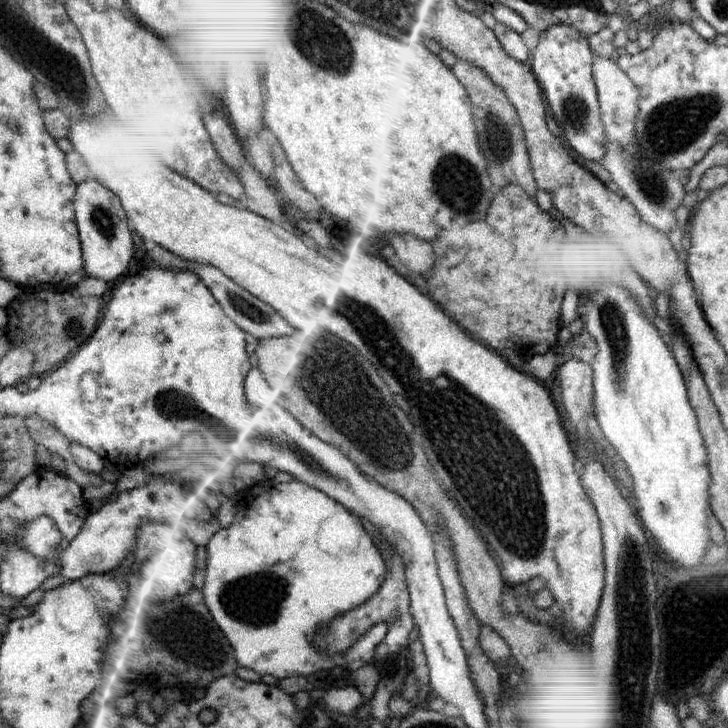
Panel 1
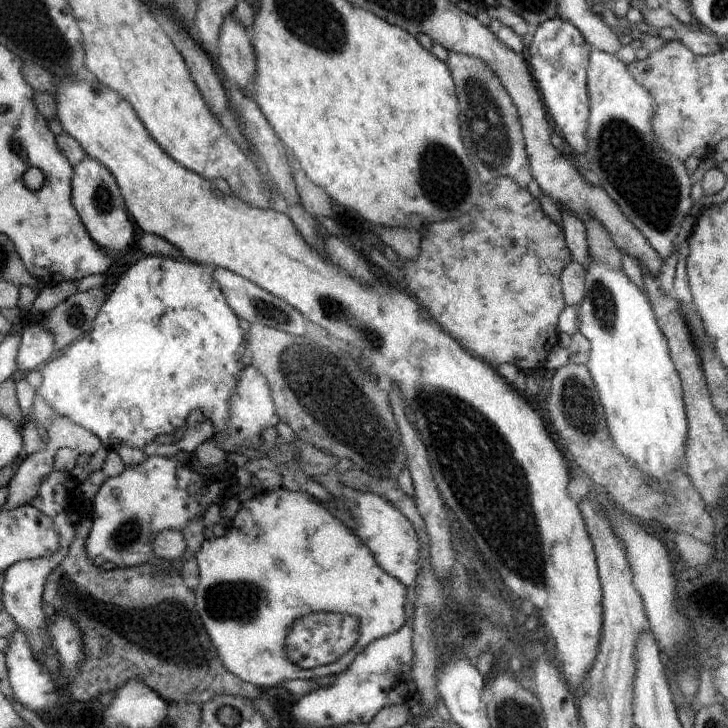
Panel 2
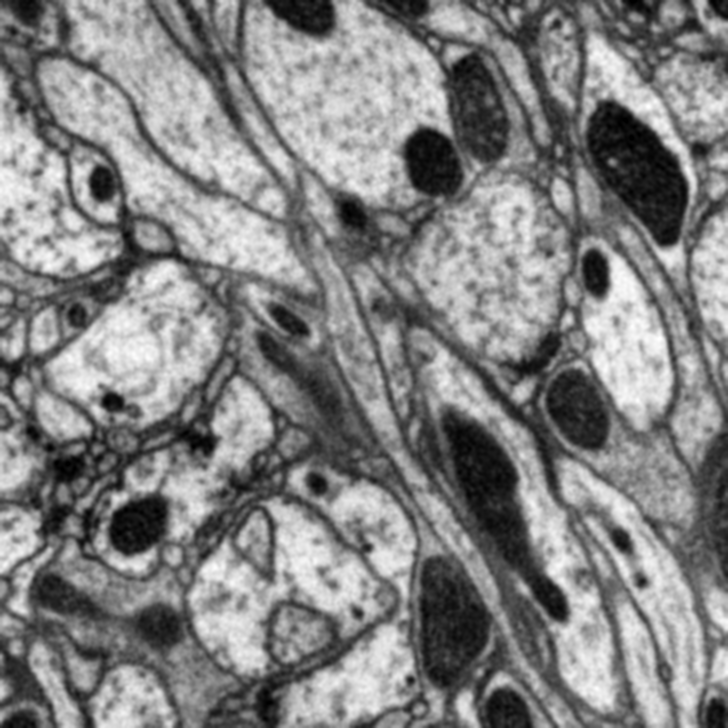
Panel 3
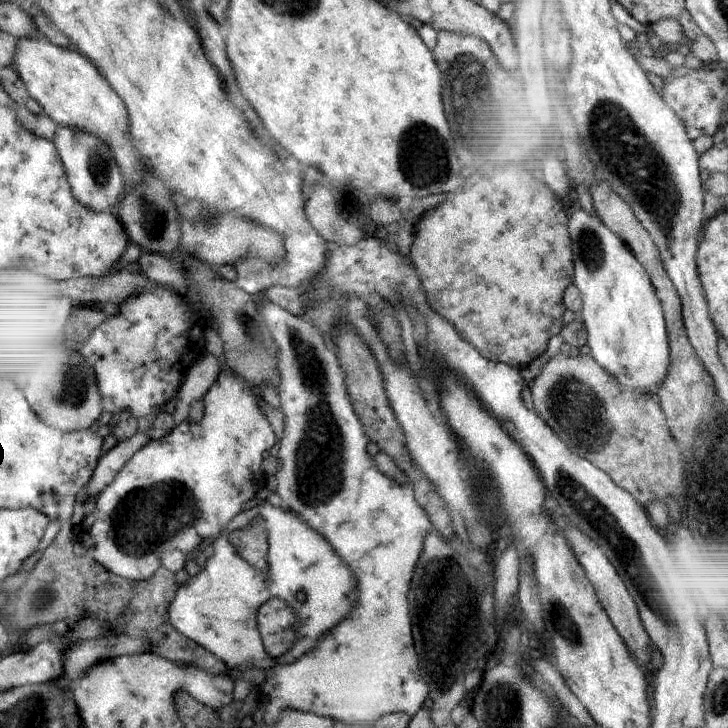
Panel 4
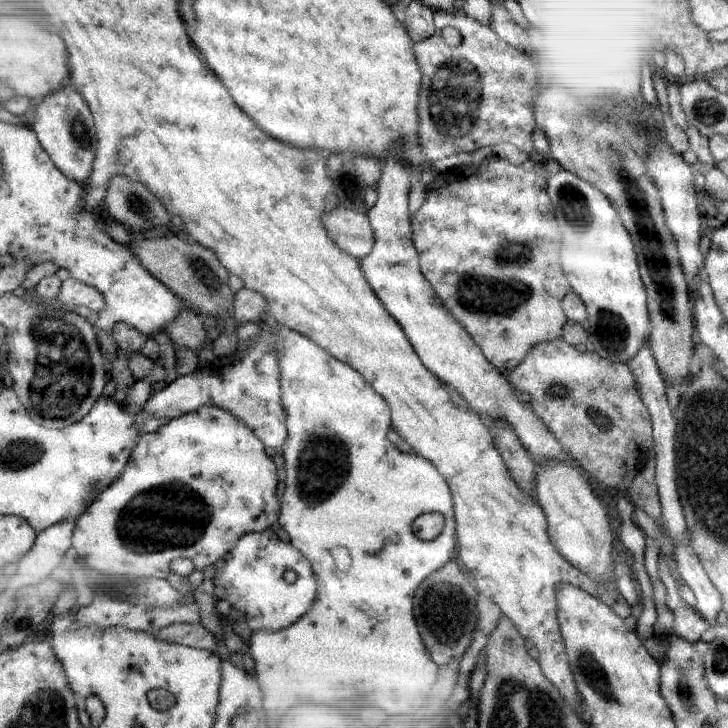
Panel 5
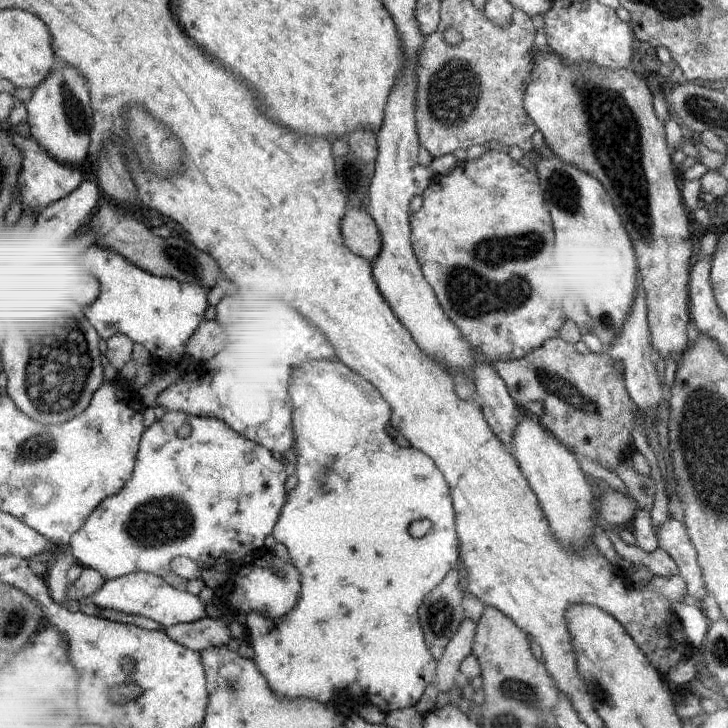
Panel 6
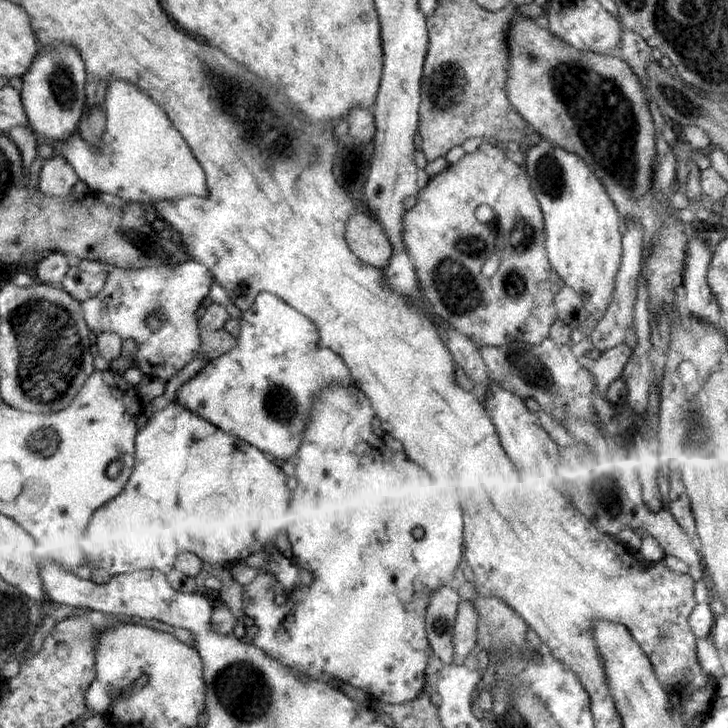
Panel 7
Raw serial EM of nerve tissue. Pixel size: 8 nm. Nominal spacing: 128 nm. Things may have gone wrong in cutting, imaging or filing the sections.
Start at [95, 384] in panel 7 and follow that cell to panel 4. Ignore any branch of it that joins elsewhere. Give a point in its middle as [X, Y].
[20, 463]

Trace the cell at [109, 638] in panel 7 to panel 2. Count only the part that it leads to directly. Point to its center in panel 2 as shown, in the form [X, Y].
[136, 707]

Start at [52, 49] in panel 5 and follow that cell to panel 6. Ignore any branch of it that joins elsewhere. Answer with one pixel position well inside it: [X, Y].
[13, 45]

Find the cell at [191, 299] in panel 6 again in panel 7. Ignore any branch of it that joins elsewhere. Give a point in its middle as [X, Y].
[130, 297]

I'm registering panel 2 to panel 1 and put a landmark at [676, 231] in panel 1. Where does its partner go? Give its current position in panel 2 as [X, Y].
[673, 238]

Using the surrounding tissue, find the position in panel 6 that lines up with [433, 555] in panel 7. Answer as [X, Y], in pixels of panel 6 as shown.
[427, 556]

